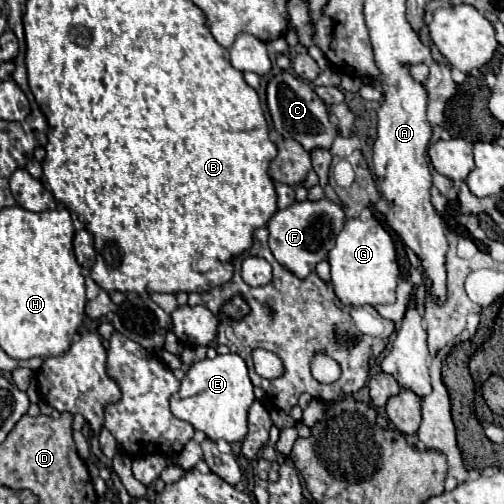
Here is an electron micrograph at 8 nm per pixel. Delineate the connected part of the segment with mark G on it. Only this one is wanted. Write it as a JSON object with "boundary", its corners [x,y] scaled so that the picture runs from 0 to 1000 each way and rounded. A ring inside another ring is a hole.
{"boundary":[[[690,433],[683,440],[679,460],[667,472],[667,488],[651,504],[651,520],[659,532],[659,563],[667,587],[683,603],[702,607],[750,607],[750,603],[778,603],[782,575],[786,575],[790,548],[790,520],[786,520],[786,492],[778,480],[778,468],[762,448],[746,437],[714,437],[714,433]]]}

